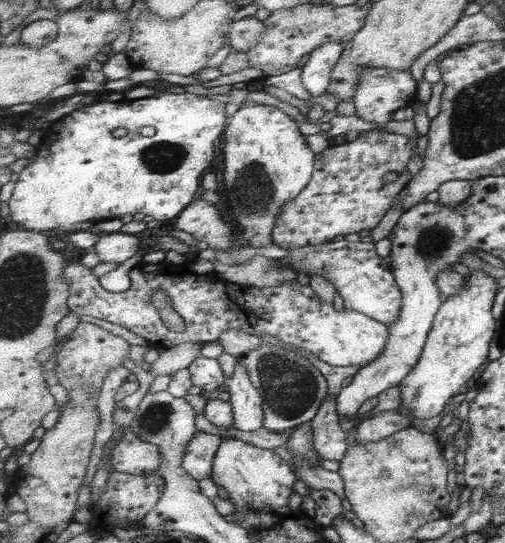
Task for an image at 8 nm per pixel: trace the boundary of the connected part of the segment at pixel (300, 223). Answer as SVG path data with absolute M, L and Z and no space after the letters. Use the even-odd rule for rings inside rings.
M374 129L359 133L355 141L332 145L317 154L312 180L300 192L296 199L288 201L272 231L274 243L282 249L304 248L309 245L324 244L333 241L340 234L354 234L368 230L372 232L393 207L399 194L408 186L413 174L409 171L410 161L415 158L415 140L403 134ZM396 171L400 178L396 182L386 182L384 175Z

